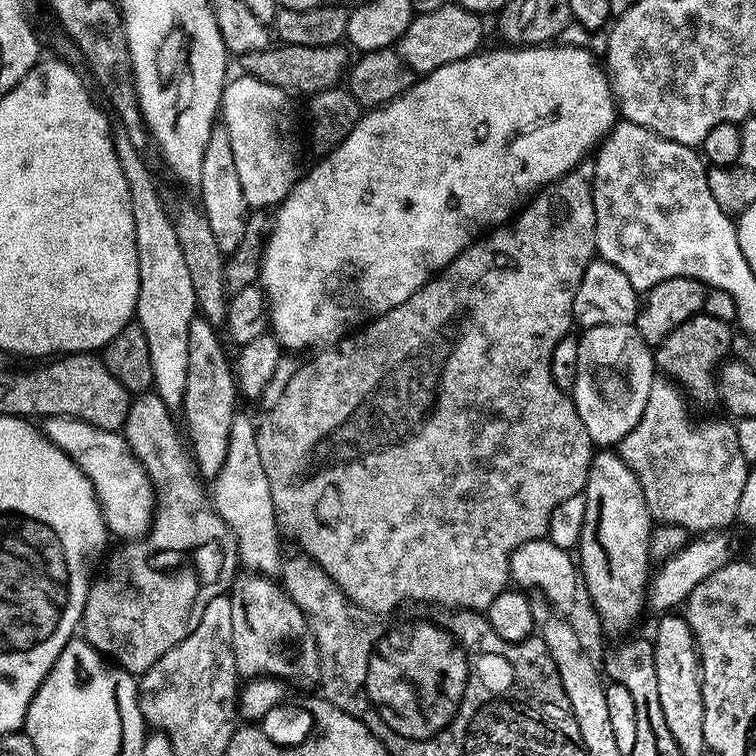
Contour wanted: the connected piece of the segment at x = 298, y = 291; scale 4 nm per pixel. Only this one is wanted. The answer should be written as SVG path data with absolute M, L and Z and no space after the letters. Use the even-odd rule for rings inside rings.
M500 46L497 52L484 52L485 50L477 51L471 56L467 56L464 60L458 62L450 62L446 66L438 66L438 70L421 75L416 83L410 86L410 90L406 90L398 98L394 98L389 104L384 104L381 108L373 108L365 111L359 122L354 126L354 130L350 130L350 134L346 134L346 138L333 152L327 153L312 169L305 171L297 180L292 192L283 202L275 209L274 219L270 224L270 231L267 233L266 239L263 241L262 247L264 256L260 260L260 279L259 287L264 290L264 297L268 300L268 310L270 313L270 332L275 336L281 349L291 350L293 353L300 354L303 348L312 348L311 350L320 350L325 346L331 346L337 340L343 340L345 336L357 331L361 326L373 321L381 312L389 312L394 306L398 306L402 302L406 302L406 298L410 298L410 294L414 294L422 287L426 281L431 280L436 273L441 272L454 257L462 254L471 244L476 243L481 239L482 233L485 230L495 230L505 222L511 221L514 216L512 207L516 210L523 209L541 190L553 184L554 181L564 177L568 172L579 169L580 165L585 163L588 151L591 153L603 141L604 137L612 131L618 120L618 109L616 101L612 94L612 85L608 83L608 73L600 64L591 56L587 47L565 47L557 46Z

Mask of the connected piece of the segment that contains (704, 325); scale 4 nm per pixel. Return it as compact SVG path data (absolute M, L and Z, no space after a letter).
M703 314L695 316L682 322L678 330L670 330L663 342L655 345L654 363L665 377L679 385L693 405L715 405L718 400L716 371L729 355L733 335L733 329L726 322L718 322L718 318Z

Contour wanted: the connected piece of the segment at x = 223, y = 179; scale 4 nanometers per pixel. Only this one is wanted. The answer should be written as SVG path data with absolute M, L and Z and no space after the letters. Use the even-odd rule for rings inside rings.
M223 126L213 127L210 142L206 142L206 151L202 153L198 191L200 191L199 207L206 222L210 222L210 231L218 241L218 246L225 254L233 252L244 237L250 209L242 194L242 182L238 178L238 169L234 162L234 149L230 146L230 134Z

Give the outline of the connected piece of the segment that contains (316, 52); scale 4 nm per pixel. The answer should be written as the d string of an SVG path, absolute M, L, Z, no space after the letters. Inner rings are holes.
M343 43L322 46L321 48L296 46L295 44L284 44L276 47L280 48L269 46L239 57L238 63L244 67L241 69L247 75L258 78L270 86L278 86L285 90L297 88L298 91L304 92L303 94L311 94L337 87L345 79L350 67L349 49Z

